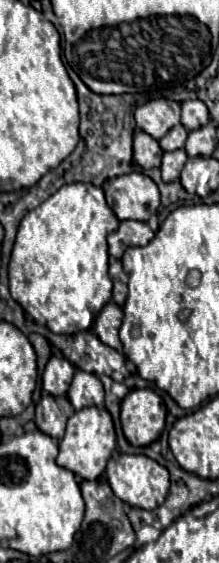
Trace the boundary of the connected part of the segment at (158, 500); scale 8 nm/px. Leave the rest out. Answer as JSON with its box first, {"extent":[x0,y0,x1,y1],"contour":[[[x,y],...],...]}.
{"extent":[106,453,170,509],"contour":[[[116,453],[108,461],[106,475],[108,475],[108,483],[110,483],[112,491],[116,493],[116,497],[120,497],[124,503],[128,503],[132,507],[140,507],[140,509],[156,509],[158,505],[162,505],[166,499],[168,487],[170,487],[168,469],[146,455]]]}

